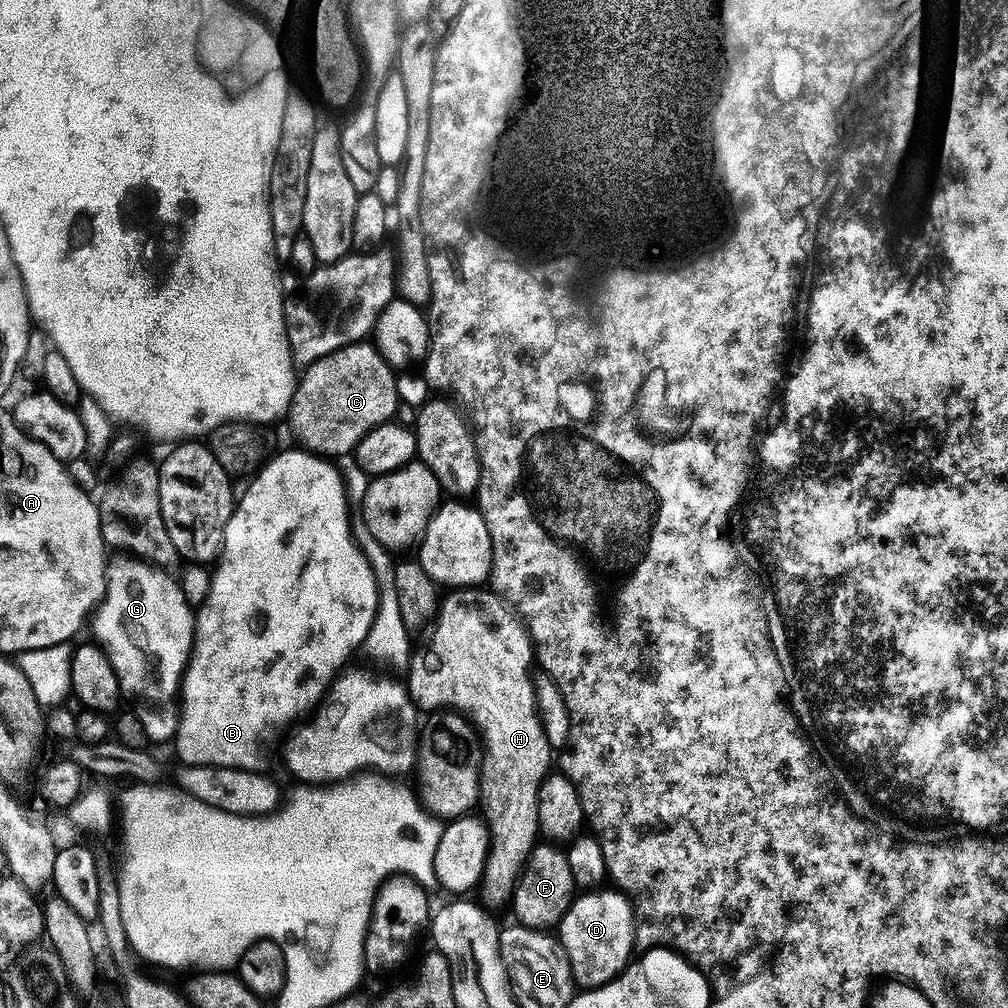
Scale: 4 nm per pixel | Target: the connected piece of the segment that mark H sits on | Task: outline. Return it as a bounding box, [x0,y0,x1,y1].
[406,586,554,910]

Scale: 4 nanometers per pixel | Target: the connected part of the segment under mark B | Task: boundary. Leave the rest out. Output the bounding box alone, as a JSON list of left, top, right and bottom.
[174,450,378,773]

